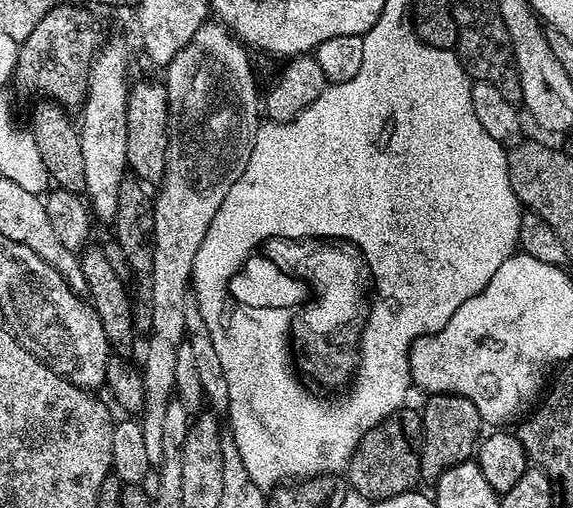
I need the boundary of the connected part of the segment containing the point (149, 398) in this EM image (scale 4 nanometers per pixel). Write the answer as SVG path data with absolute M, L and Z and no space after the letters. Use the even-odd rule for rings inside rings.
M209 19L202 27L198 27L198 31L194 31L194 39L190 39L190 43L186 43L186 47L182 47L182 51L174 55L174 59L162 74L168 100L168 150L166 171L158 183L160 194L155 194L152 210L152 328L147 334L148 346L144 349L144 405L140 412L146 455L154 469L158 469L164 461L163 424L168 402L173 400L176 392L175 363L178 347L186 339L185 333L190 324L188 293L190 294L192 284L194 259L200 256L202 243L208 239L210 223L214 223L214 215L218 215L218 211L223 209L226 195L240 182L242 171L248 169L250 155L256 148L256 132L262 128L262 97L261 94L256 94L256 73L252 70L252 61L247 52L249 50L244 42L228 25Z

